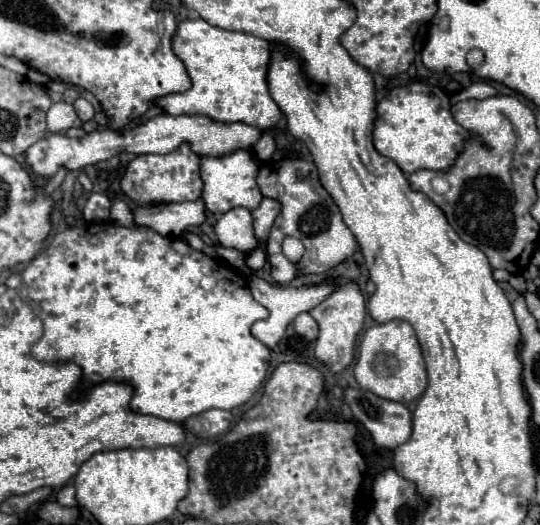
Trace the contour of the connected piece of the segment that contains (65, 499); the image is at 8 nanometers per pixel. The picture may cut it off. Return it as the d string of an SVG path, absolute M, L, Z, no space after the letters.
M65 485L63 489L59 489L57 497L55 497L61 505L65 507L75 507L77 505L77 499L75 499L75 487L73 485Z

